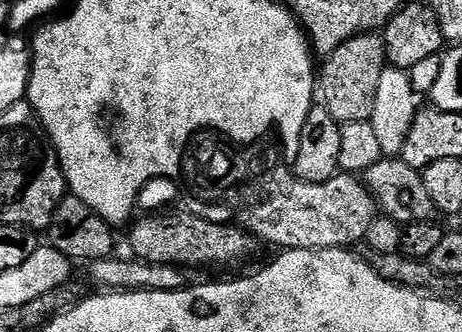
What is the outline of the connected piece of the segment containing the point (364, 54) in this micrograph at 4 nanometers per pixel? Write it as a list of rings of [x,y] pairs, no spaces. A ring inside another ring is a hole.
[[[376,33],[356,35],[338,45],[338,49],[334,49],[334,53],[327,56],[323,63],[324,68],[318,71],[318,95],[324,98],[321,99],[322,106],[341,125],[354,121],[369,122],[378,97],[378,81],[382,81],[382,73],[386,70],[383,38]]]

